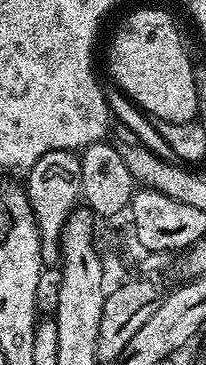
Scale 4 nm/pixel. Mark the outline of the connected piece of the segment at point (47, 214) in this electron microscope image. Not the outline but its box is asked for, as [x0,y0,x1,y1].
[25,151,81,265]

